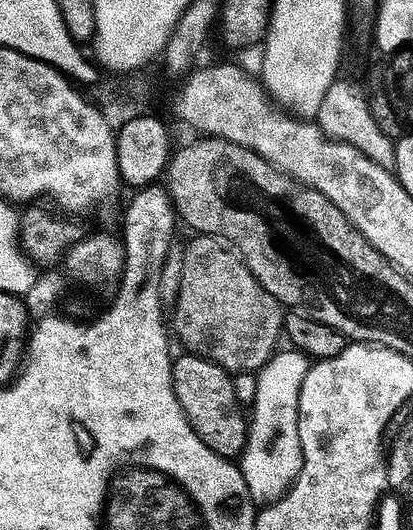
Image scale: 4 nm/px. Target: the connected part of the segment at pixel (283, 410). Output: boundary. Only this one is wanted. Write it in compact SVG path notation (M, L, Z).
M284 350L278 351L274 355L273 359L266 362L265 367L261 369L260 372L256 373L255 380L257 380L257 389L253 392L253 412L251 408L251 419L249 420L249 437L245 443L245 451L241 453L239 457L239 467L243 478L247 482L247 490L251 490L254 501L258 505L264 506L267 504L273 504L277 500L283 499L289 492L289 488L294 484L299 478L301 473L301 467L305 459L303 458L303 450L301 449L301 439L299 438L299 394L303 390L303 382L307 378L311 367L311 360L302 352L296 350L288 350L289 352L284 352Z

